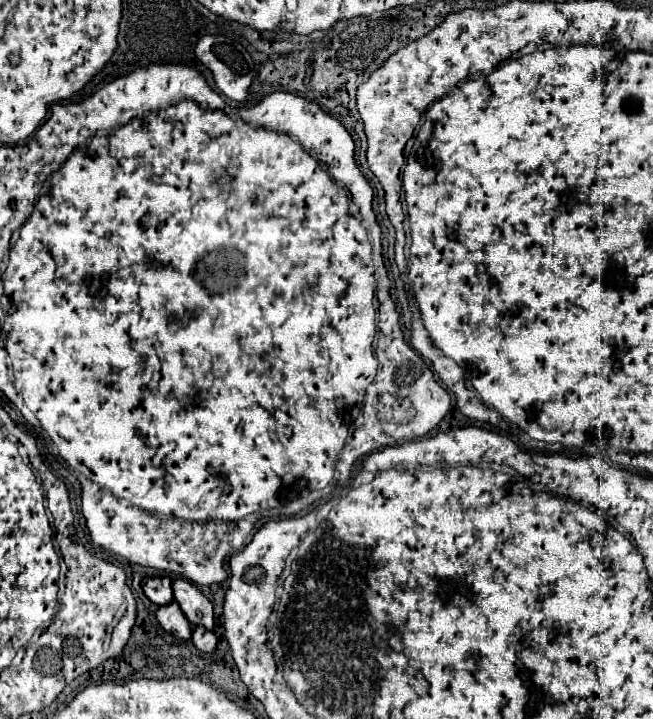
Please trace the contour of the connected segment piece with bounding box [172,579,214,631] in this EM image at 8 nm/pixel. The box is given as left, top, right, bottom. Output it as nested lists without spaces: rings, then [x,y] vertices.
[[[176,579],[172,583],[174,599],[180,603],[182,613],[192,625],[202,625],[206,629],[214,629],[214,615],[212,615],[212,603],[208,597],[190,581]]]

